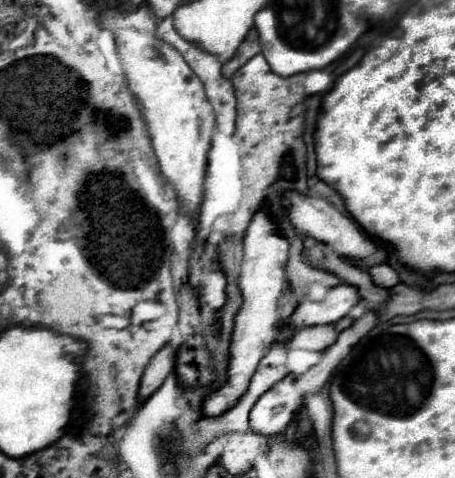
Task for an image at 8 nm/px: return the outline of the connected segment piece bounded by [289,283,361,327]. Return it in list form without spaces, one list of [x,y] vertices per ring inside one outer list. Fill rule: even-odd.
[[[337,285],[333,287],[327,297],[319,303],[313,301],[303,301],[295,313],[291,315],[289,323],[291,325],[327,325],[327,323],[337,323],[343,319],[353,305],[357,305],[361,299],[359,289],[353,285]]]

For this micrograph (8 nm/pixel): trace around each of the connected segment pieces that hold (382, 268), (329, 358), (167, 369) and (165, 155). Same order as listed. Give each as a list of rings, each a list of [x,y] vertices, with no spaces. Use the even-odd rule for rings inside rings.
[[[383,263],[383,265],[373,265],[369,273],[371,273],[373,281],[375,281],[379,287],[391,289],[391,287],[395,287],[395,285],[399,283],[399,273],[397,273],[391,265],[387,265],[387,263]]]
[[[367,311],[367,313],[365,313],[361,319],[357,319],[349,329],[341,331],[337,343],[333,343],[327,351],[323,351],[323,357],[321,357],[319,365],[311,367],[311,369],[309,369],[307,373],[303,373],[303,375],[287,375],[281,383],[277,383],[271,391],[267,391],[267,393],[255,403],[255,407],[251,409],[251,415],[249,415],[251,427],[257,429],[257,431],[259,431],[261,435],[265,435],[265,437],[269,437],[269,435],[281,435],[281,433],[285,431],[287,423],[291,421],[293,413],[305,403],[305,397],[307,397],[309,393],[317,393],[317,391],[329,381],[333,369],[351,353],[351,349],[357,345],[357,341],[361,341],[361,339],[363,339],[369,331],[373,331],[377,325],[379,325],[379,315],[377,315],[375,311]]]
[[[171,343],[155,353],[141,379],[141,391],[139,391],[141,399],[147,399],[151,393],[155,393],[163,385],[163,381],[173,373],[175,357],[177,357],[177,347],[173,347]]]
[[[141,5],[137,11],[107,9],[101,13],[101,19],[103,27],[115,35],[117,53],[125,67],[125,79],[143,113],[161,175],[167,179],[175,197],[179,197],[179,211],[193,215],[203,199],[207,155],[215,133],[215,113],[205,97],[201,79],[173,47],[155,35],[157,19],[151,7]]]

